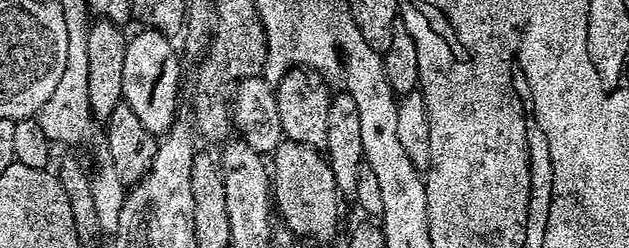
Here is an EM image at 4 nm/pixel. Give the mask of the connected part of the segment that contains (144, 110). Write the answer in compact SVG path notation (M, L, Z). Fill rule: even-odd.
M146 28L140 29L140 34L131 34L127 39L127 47L125 48L125 64L123 65L123 71L121 75L121 88L123 89L123 101L129 104L129 108L133 108L134 114L139 117L141 124L144 128L149 128L149 132L156 136L162 136L170 130L171 125L176 122L177 114L175 114L175 109L178 108L179 102L179 58L175 55L175 50L171 47L172 39L166 34L157 32L156 30L149 30Z

